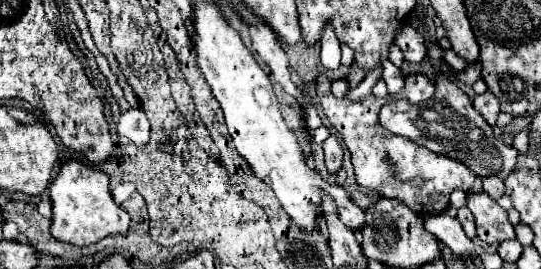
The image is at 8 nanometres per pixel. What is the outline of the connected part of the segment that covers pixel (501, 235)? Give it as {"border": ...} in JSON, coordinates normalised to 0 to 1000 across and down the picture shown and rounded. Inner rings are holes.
{"border":[[[896,717],[867,725],[863,770],[871,777],[882,836],[882,881],[904,911],[952,888],[952,851],[937,814],[937,792]]]}

